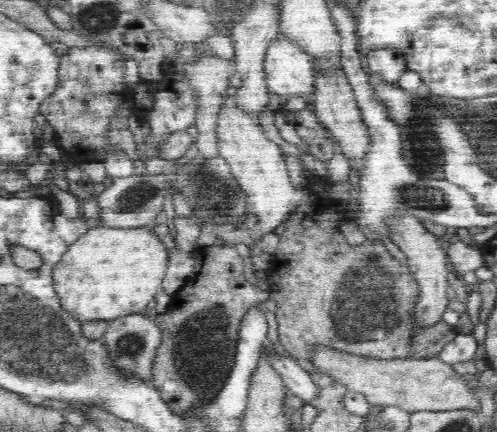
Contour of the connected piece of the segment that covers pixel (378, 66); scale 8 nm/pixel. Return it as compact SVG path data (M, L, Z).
M382 48L367 53L367 71L381 75L385 81L397 84L399 78L407 70L406 58L394 48Z

